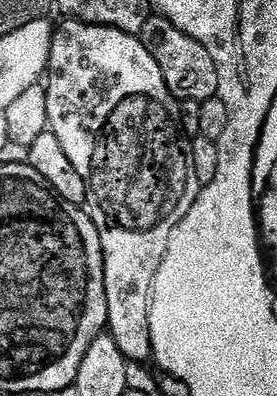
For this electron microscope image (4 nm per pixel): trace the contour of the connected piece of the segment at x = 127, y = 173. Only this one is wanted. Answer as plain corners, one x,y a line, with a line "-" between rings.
71,17
63,20
65,23
55,28
50,45
50,61
46,72
46,117
47,130
58,137
66,157
74,165
74,169
84,178
88,187
86,207
92,216
92,224
100,234
100,244
104,254
104,284
106,285
106,305
108,306
107,334
118,345
118,349
125,359
133,364
149,362
152,359
152,342
150,341
150,325
148,324
148,300
152,298
152,282
164,260
166,245
170,233
190,213
194,201
200,196
201,183
198,173
194,173
192,153
189,140
182,130
182,107
170,93
166,81
162,77
162,69
158,69
158,61
150,57
150,53
140,44
139,38
119,31
117,27
99,27
96,23
82,23
79,19

